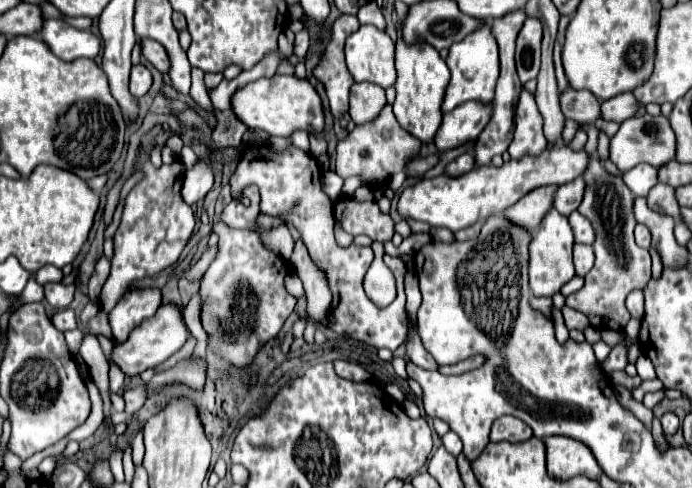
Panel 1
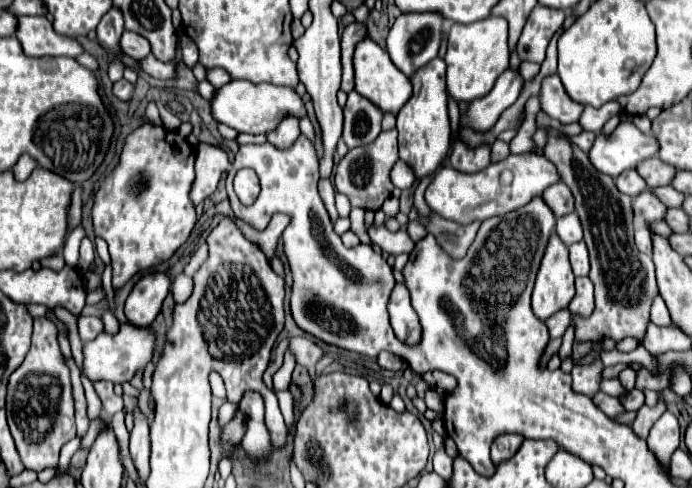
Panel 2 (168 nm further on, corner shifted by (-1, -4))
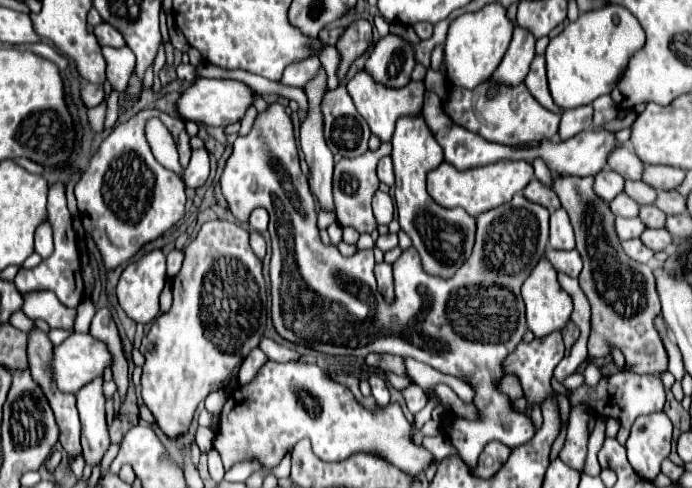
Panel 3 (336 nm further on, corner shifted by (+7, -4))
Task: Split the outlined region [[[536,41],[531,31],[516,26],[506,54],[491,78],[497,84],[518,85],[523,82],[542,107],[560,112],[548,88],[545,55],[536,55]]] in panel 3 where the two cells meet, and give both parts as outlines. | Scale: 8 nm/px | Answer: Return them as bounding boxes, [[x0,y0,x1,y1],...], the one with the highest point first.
[[491,26,537,85],[523,55,560,112]]

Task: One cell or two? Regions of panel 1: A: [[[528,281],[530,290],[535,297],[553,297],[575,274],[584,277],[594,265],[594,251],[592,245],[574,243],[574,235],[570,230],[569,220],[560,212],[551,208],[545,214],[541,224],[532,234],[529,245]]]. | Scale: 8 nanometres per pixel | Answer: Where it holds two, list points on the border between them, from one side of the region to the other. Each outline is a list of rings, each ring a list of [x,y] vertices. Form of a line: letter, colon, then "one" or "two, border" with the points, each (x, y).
A: two, border (574, 243), (571, 248), (571, 254), (576, 273)

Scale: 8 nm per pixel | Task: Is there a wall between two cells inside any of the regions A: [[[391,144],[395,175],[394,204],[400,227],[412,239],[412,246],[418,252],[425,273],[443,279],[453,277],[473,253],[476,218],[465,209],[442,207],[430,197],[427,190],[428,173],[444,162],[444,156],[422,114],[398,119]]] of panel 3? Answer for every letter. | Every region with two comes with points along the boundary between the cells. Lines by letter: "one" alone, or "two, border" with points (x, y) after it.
A: one

